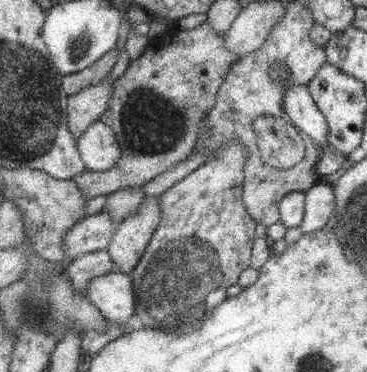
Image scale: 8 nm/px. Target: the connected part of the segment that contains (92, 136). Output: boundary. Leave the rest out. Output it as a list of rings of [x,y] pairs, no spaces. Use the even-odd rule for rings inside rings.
[[[97,121],[90,124],[77,139],[78,151],[86,170],[102,172],[116,166],[122,156],[120,144],[109,125]]]

